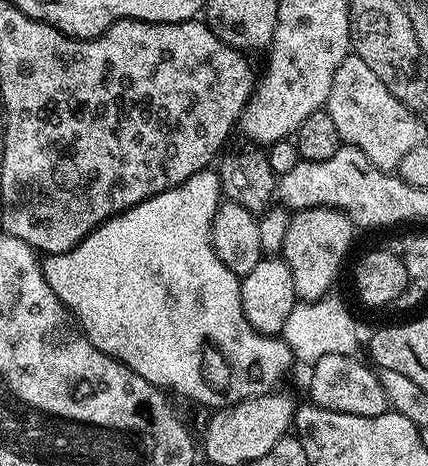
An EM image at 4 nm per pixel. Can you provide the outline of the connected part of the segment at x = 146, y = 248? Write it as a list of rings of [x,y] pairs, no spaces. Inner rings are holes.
[[[213,170],[196,172],[183,183],[177,184],[149,200],[144,200],[141,204],[136,204],[134,208],[128,208],[126,212],[120,212],[116,218],[104,220],[90,236],[82,238],[71,250],[54,252],[46,255],[40,261],[43,274],[47,278],[47,286],[51,286],[51,290],[55,290],[55,294],[61,299],[61,303],[66,309],[71,308],[81,318],[81,328],[85,331],[82,332],[84,339],[92,342],[103,354],[115,358],[121,364],[126,364],[132,372],[139,374],[156,388],[162,390],[178,388],[183,395],[190,396],[198,405],[201,405],[204,400],[213,400],[213,392],[209,392],[209,388],[205,388],[205,384],[201,384],[201,376],[197,376],[197,360],[193,360],[193,356],[189,356],[189,348],[185,348],[185,344],[189,344],[189,340],[197,340],[197,332],[193,332],[193,320],[197,320],[197,316],[201,316],[201,312],[205,312],[205,308],[209,308],[209,304],[213,304],[213,300],[221,300],[221,304],[237,304],[237,299],[241,297],[239,277],[231,270],[227,270],[227,266],[223,266],[223,262],[219,262],[209,237],[215,210],[222,199],[220,175]]]

